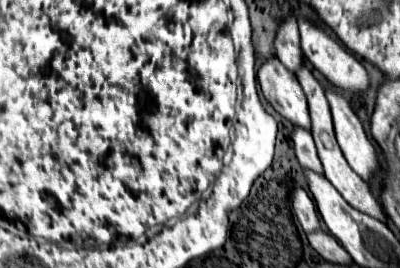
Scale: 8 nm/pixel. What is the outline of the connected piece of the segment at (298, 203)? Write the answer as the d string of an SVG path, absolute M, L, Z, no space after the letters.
M295 189L295 193L293 193L293 211L295 211L305 233L315 233L321 229L315 203L311 201L311 197L303 189Z

